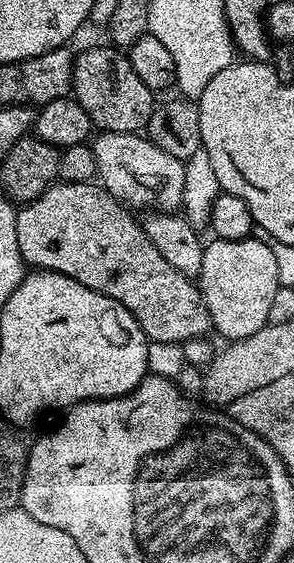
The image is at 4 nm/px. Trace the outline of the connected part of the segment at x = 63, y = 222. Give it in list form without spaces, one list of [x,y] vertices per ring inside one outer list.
[[[57,181],[38,198],[25,203],[17,211],[16,240],[20,244],[23,263],[27,267],[67,274],[72,280],[124,304],[132,312],[150,342],[183,344],[192,338],[211,333],[210,313],[202,303],[202,292],[191,279],[185,278],[148,240],[142,223],[118,199],[94,182]]]

